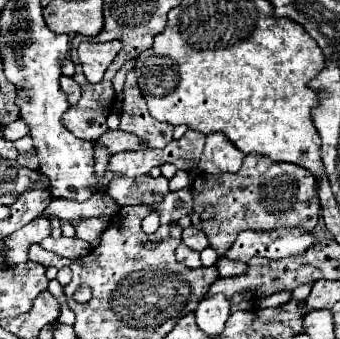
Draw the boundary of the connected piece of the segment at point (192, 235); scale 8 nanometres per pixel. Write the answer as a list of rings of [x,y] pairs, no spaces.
[[[189,226],[183,230],[183,244],[189,246],[191,250],[197,250],[197,252],[201,252],[205,246],[209,246],[205,232],[197,230],[195,226]]]

